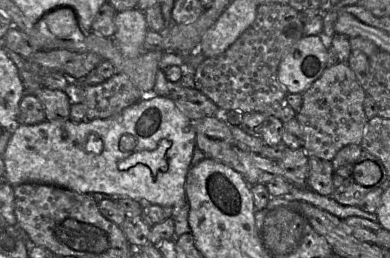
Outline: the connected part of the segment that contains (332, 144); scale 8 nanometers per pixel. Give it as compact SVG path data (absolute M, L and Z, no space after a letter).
M342 62L327 67L302 94L302 107L296 114L296 120L302 130L302 148L309 158L331 161L343 147L361 144L368 122L363 107L366 95L351 68Z

